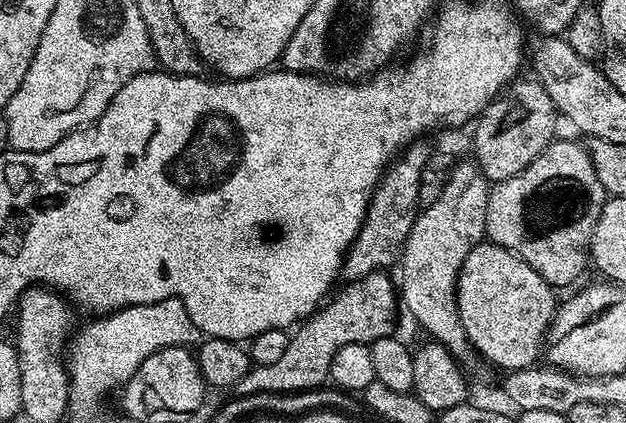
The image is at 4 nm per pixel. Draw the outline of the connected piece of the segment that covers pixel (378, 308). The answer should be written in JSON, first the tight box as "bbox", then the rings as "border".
{"bbox":[235,270,398,396],"border":[[[381,270],[360,276],[356,280],[348,280],[340,293],[337,291],[323,307],[313,312],[291,333],[293,336],[287,337],[282,358],[278,358],[278,362],[255,365],[246,374],[246,378],[236,383],[235,395],[260,396],[263,392],[291,394],[321,387],[328,380],[330,363],[338,350],[342,350],[342,346],[369,345],[378,338],[393,335],[392,323],[396,320],[398,288],[393,277],[391,280],[388,274]]]}

